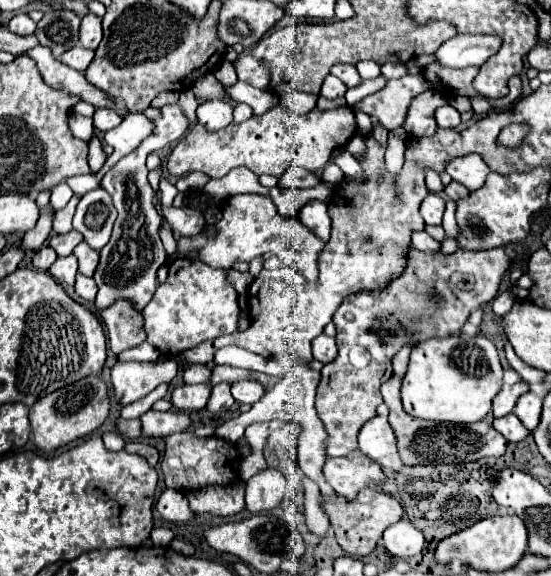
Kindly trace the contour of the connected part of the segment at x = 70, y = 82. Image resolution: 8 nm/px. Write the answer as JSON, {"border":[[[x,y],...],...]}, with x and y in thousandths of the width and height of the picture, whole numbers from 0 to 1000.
{"border":[[[65,80],[65,83],[54,83],[47,90],[47,97],[54,97],[69,122],[73,122],[73,132],[76,139],[87,146],[87,149],[98,149],[105,156],[127,156],[127,163],[149,170],[152,177],[167,181],[171,188],[211,188],[207,174],[200,174],[185,156],[178,156],[174,149],[167,149],[149,125],[113,111],[109,104],[102,104],[94,97],[94,87],[83,83],[83,80]]]}

